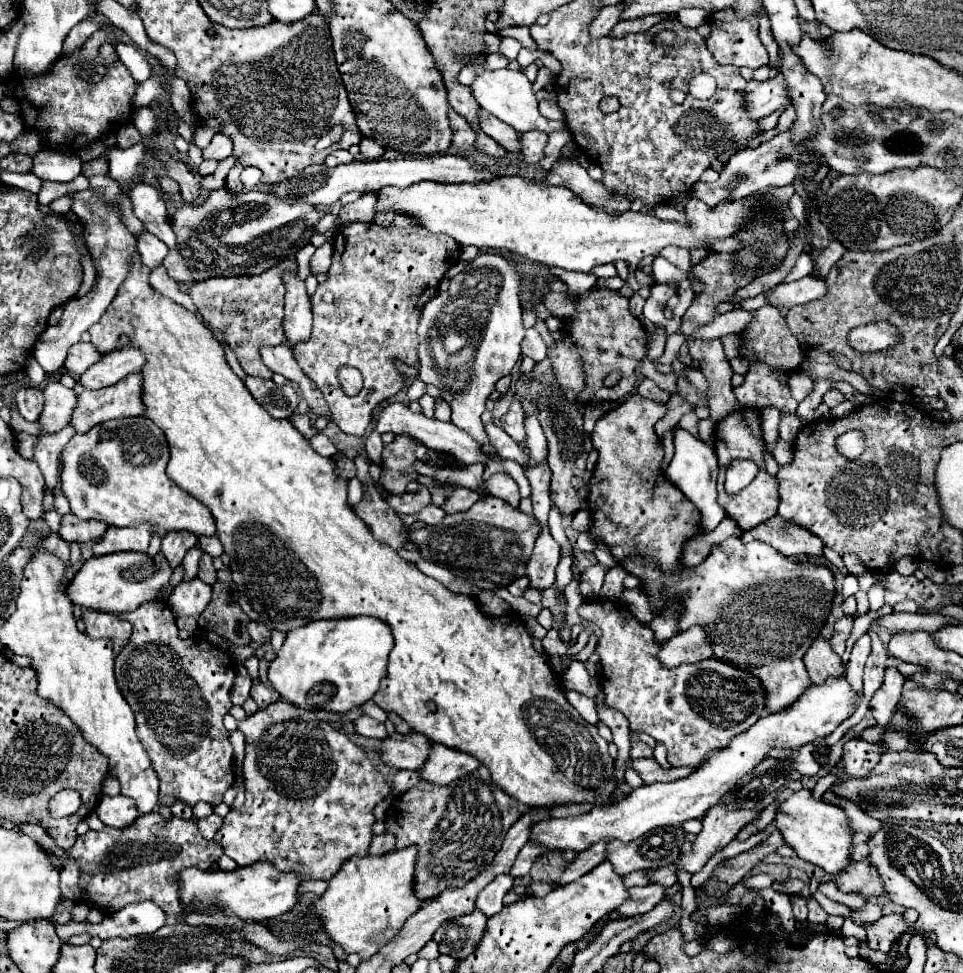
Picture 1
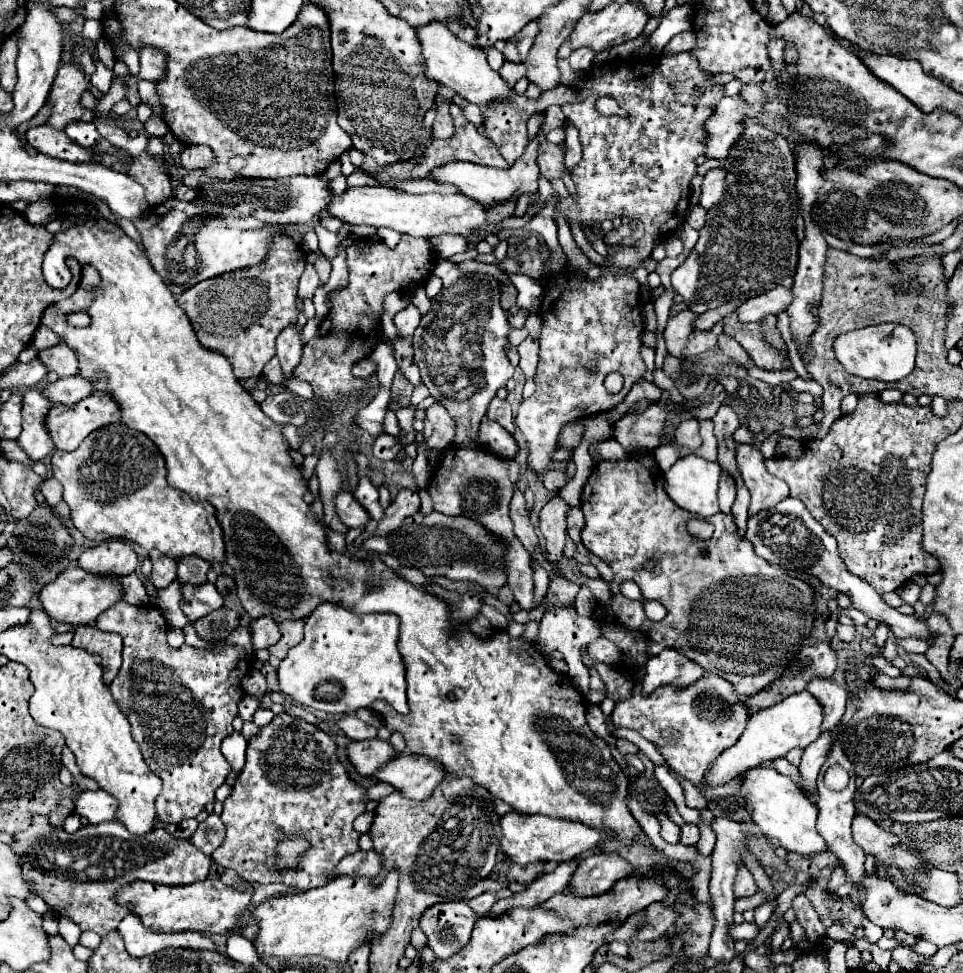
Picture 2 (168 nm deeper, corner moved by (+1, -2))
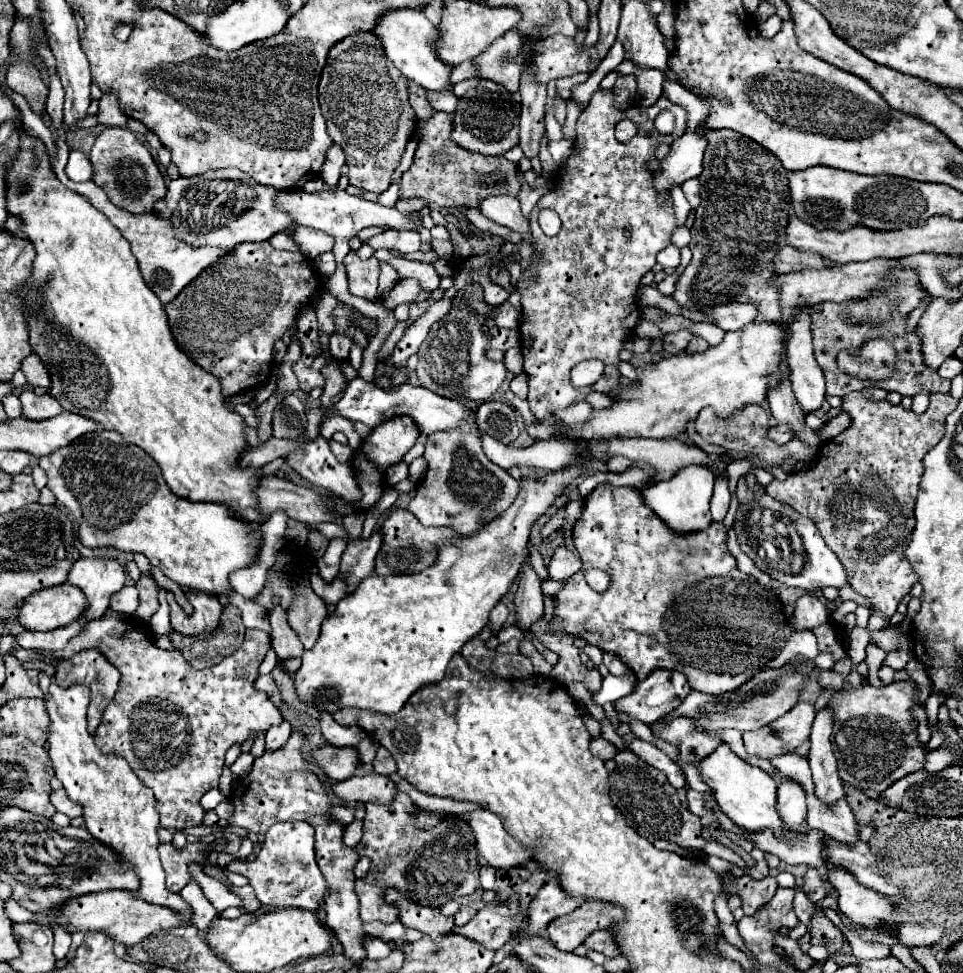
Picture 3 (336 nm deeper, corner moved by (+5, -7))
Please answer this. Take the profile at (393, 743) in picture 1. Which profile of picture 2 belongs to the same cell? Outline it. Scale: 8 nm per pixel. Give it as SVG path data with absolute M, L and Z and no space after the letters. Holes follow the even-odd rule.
M381 739L355 741L347 747L347 753L349 753L351 763L355 765L355 769L361 775L373 775L377 771L377 767L383 767L397 757L393 745L389 741L381 741Z

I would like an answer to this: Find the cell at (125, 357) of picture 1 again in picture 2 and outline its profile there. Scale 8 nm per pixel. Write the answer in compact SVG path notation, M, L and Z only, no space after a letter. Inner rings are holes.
M73 375L73 377L63 377L55 383L49 383L43 391L55 405L57 403L71 405L93 393L93 381L87 381L81 375Z

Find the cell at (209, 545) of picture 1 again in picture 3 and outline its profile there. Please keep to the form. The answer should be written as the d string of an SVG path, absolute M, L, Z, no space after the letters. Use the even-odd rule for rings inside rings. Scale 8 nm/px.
M233 594L229 598L241 610L243 624L247 628L257 628L257 630L263 630L263 632L269 634L269 630L271 630L271 626L269 626L269 614L267 614L267 610L263 606L255 604L251 600L245 600L241 594Z

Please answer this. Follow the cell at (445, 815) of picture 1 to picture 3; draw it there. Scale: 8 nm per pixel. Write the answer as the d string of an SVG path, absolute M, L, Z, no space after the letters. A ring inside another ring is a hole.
M399 792L393 802L383 806L371 802L365 804L367 814L363 820L363 838L355 846L359 856L367 856L371 860L367 876L355 880L363 922L397 922L397 908L383 900L385 888L395 888L413 902L431 908L473 894L479 888L479 862L471 828L459 818L447 818L433 830L421 830L415 826L417 810L419 808L403 792Z

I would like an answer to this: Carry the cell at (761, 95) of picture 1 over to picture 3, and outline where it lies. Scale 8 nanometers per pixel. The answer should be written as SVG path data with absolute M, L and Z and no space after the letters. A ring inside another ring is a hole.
M685 132L671 144L669 154L661 160L661 168L655 172L653 182L657 182L657 190L671 190L681 186L683 182L697 178L703 170L703 152L705 138L695 132Z

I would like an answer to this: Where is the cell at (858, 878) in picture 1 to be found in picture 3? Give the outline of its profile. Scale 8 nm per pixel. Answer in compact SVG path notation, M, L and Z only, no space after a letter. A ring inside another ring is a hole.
M809 868L803 876L805 884L803 884L803 892L809 896L811 902L819 902L821 898L825 898L825 888L823 888L823 878L815 868Z

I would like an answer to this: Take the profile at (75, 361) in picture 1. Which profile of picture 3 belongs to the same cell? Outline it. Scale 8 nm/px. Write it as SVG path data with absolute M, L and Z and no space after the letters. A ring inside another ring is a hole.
M31 354L27 356L23 362L21 362L21 372L25 374L29 386L45 386L49 388L51 386L51 378L49 378L49 372L45 368L45 364L39 360L39 356Z

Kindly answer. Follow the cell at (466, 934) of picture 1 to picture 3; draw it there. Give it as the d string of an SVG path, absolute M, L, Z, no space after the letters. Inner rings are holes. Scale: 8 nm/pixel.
M385 890L385 902L393 902L401 914L399 922L407 928L417 928L419 932L427 934L435 942L445 938L447 934L453 932L453 918L443 916L437 908L429 906L413 906L409 898L401 898L397 890Z

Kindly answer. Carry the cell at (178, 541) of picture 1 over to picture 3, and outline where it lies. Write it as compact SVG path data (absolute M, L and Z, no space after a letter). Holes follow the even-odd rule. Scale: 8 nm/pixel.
M141 576L139 582L135 582L137 590L139 590L139 608L135 610L133 618L137 618L139 622L149 622L151 616L159 610L159 600L157 600L157 582L153 578Z

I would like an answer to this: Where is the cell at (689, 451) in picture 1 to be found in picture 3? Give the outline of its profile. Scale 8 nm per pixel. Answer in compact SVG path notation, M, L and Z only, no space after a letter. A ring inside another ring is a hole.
M689 466L679 470L671 480L653 484L649 488L643 488L643 498L647 506L675 532L675 534L691 534L697 530L705 530L713 518L709 512L709 502L713 496L713 484L715 476L709 468L703 466Z

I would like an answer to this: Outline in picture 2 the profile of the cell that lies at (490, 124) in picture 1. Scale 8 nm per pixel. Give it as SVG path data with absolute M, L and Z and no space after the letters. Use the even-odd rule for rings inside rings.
M453 97L453 103L457 103L459 107L463 105L463 113L465 113L465 117L467 117L467 121L471 121L479 131L483 131L485 127L483 127L483 113L481 113L481 109L477 107L477 105L473 105L473 103L469 103L469 101L465 101L463 97Z

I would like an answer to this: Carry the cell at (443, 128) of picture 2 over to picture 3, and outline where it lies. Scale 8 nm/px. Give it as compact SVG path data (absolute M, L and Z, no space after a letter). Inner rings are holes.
M407 80L407 86L409 86L409 100L411 100L411 106L413 106L417 118L419 120L427 120L429 114L433 112L433 108L429 106L429 102L425 98L427 92L421 86L417 86L415 82L411 82L411 80Z

